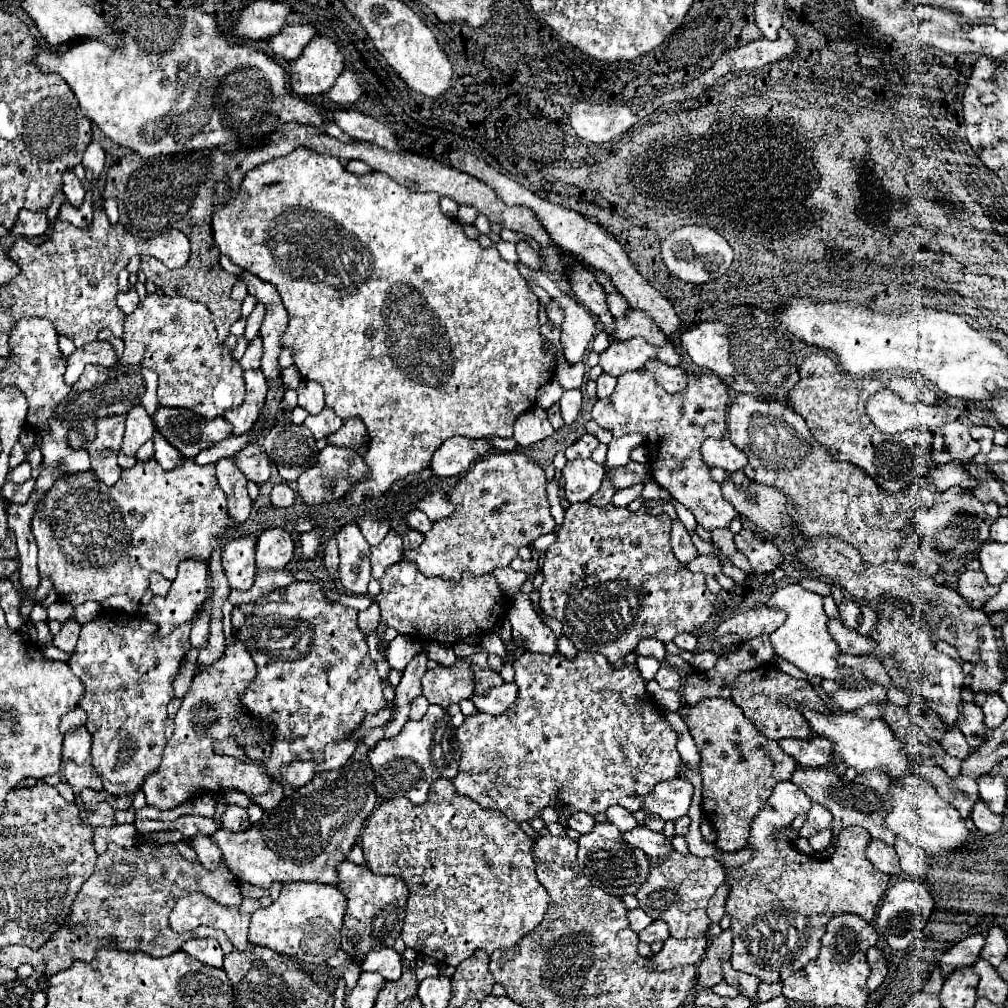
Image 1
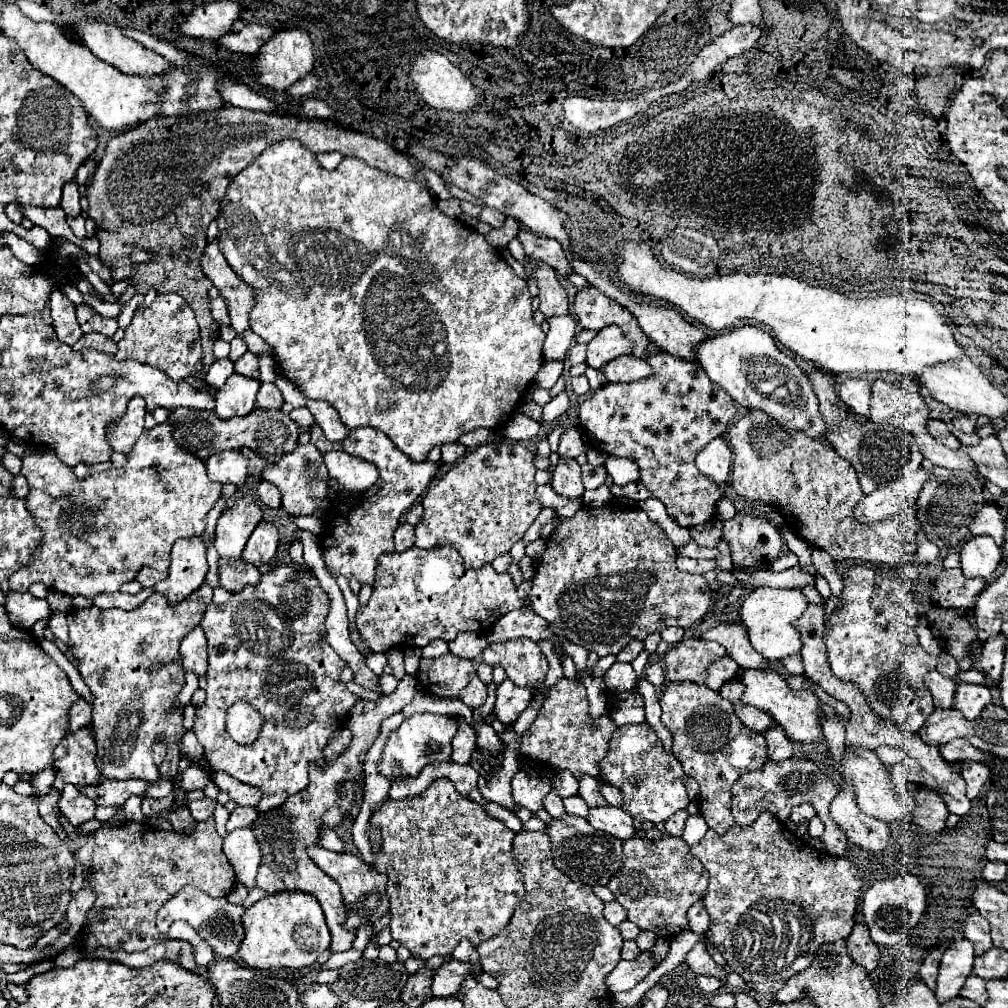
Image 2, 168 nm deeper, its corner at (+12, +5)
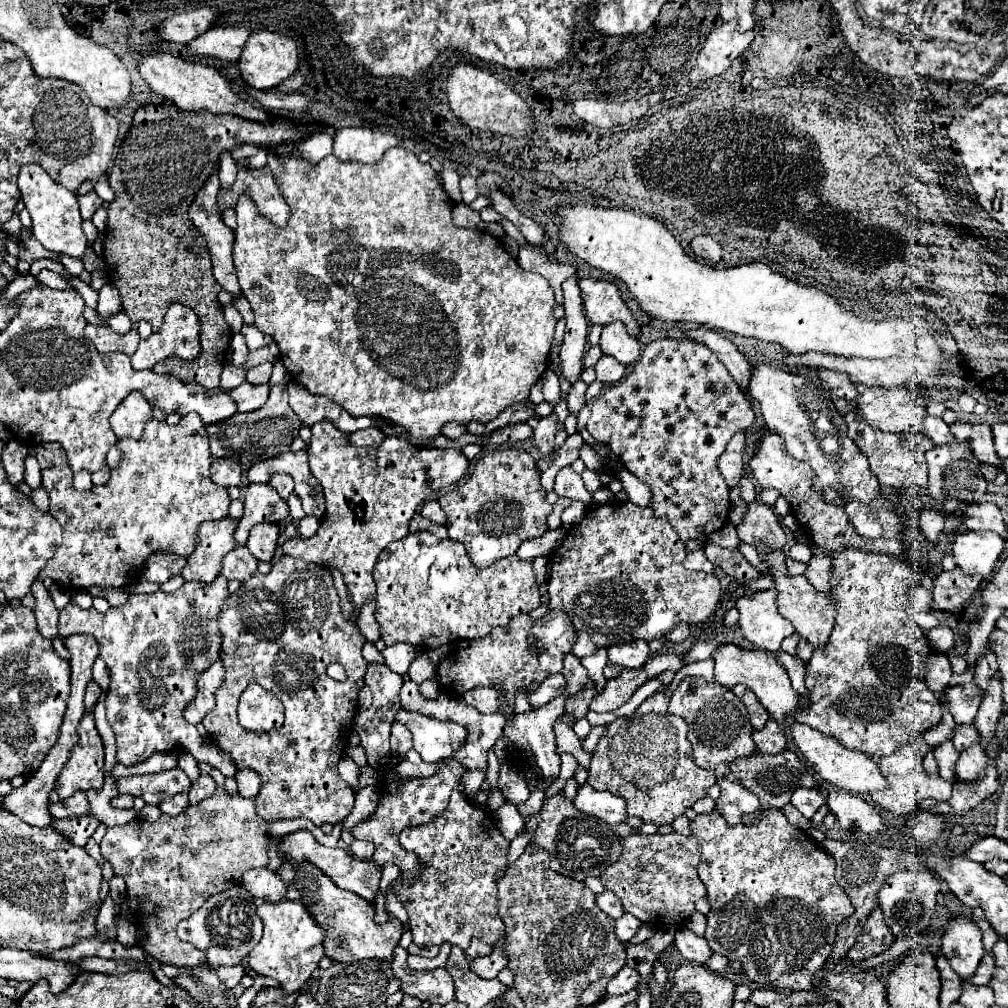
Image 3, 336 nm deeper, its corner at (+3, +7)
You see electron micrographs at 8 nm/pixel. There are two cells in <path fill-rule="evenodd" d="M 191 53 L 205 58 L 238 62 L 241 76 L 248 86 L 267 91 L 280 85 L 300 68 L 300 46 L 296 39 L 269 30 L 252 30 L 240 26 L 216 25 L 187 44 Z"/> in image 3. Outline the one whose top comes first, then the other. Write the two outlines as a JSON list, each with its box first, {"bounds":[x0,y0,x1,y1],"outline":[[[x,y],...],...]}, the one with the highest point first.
[{"bounds":[187,25,254,61],"outline":[[[216,25],[200,35],[198,39],[187,44],[191,53],[205,58],[217,60],[235,61],[241,57],[245,48],[245,43],[253,35],[254,30],[240,26]]]},{"bounds":[238,30,300,91],"outline":[[[256,30],[245,43],[238,60],[238,69],[248,86],[255,90],[267,91],[280,85],[300,68],[300,46],[296,39],[283,33],[269,30]]]}]

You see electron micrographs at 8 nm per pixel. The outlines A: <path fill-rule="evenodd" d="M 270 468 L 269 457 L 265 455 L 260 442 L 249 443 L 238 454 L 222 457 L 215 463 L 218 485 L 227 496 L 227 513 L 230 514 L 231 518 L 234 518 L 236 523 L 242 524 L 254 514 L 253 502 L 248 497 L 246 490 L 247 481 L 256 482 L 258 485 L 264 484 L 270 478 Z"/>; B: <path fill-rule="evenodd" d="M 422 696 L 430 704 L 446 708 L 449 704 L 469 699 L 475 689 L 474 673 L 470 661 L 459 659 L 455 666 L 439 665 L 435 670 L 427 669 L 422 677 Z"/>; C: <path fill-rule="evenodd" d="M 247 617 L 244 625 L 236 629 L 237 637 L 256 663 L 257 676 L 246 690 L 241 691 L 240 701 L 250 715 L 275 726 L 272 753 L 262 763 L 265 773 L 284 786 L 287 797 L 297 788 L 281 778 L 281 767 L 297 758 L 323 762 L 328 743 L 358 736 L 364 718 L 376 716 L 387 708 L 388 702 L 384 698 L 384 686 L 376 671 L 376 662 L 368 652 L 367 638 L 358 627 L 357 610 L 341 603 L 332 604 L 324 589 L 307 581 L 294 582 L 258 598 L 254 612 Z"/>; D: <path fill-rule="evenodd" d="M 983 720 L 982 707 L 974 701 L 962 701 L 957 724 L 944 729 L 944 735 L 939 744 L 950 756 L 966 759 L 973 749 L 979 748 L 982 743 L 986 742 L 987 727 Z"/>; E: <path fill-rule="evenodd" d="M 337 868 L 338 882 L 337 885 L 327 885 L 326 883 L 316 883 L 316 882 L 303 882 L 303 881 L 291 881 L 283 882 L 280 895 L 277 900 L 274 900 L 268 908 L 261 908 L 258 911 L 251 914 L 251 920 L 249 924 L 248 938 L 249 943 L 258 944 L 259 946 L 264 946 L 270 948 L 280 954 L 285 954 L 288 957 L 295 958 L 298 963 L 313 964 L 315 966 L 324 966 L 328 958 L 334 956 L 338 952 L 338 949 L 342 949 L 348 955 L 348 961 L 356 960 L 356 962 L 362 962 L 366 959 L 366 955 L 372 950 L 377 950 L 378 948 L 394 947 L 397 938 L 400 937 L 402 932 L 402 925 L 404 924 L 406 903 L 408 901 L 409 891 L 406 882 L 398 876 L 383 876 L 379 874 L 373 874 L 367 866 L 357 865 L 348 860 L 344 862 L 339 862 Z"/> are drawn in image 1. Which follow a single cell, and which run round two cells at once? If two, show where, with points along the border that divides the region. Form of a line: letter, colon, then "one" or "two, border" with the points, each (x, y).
A: two, border (235, 455), (235, 465), (247, 480)
B: one
C: one
D: two, border (955, 726), (962, 732), (971, 750)
E: two, border (337, 884), (346, 897), (347, 902), (340, 929), (340, 947)

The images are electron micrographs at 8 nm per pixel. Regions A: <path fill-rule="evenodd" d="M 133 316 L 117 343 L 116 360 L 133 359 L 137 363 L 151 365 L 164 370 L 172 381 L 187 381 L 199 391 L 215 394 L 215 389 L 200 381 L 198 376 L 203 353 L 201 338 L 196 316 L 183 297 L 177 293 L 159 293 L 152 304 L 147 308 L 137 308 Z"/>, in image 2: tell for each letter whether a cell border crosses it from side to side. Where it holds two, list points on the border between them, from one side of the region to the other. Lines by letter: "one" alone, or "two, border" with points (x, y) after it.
A: one

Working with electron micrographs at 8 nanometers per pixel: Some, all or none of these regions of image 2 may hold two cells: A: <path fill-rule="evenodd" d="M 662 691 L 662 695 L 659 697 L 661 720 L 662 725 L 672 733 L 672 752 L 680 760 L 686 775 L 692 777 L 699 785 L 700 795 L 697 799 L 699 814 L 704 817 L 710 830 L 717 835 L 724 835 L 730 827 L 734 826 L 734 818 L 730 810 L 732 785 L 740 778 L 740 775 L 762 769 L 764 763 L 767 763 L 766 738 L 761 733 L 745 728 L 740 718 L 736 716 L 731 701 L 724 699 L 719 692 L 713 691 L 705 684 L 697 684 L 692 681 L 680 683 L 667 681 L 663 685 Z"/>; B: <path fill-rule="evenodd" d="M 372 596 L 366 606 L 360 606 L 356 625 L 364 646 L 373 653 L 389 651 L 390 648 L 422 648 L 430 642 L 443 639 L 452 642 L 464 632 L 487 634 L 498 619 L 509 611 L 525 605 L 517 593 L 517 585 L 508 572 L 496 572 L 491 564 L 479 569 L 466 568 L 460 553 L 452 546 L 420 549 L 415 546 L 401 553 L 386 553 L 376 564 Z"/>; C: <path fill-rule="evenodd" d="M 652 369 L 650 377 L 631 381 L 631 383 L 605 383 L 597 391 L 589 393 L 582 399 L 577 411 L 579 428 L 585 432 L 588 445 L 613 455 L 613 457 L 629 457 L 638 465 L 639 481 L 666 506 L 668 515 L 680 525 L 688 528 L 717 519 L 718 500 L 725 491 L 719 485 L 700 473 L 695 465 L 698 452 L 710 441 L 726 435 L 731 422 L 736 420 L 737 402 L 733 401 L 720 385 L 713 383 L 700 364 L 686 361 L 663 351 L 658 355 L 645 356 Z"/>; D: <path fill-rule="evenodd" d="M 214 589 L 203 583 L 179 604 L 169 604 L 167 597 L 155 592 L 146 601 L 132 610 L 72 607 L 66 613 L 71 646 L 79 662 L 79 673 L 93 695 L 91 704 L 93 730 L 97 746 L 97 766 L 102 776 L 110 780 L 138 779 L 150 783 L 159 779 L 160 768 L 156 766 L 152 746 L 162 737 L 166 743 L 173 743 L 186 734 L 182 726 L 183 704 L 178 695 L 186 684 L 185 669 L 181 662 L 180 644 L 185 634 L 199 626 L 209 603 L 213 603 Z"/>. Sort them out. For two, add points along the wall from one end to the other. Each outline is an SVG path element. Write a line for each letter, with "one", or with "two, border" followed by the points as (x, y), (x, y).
A: one
B: one
C: one
D: one

